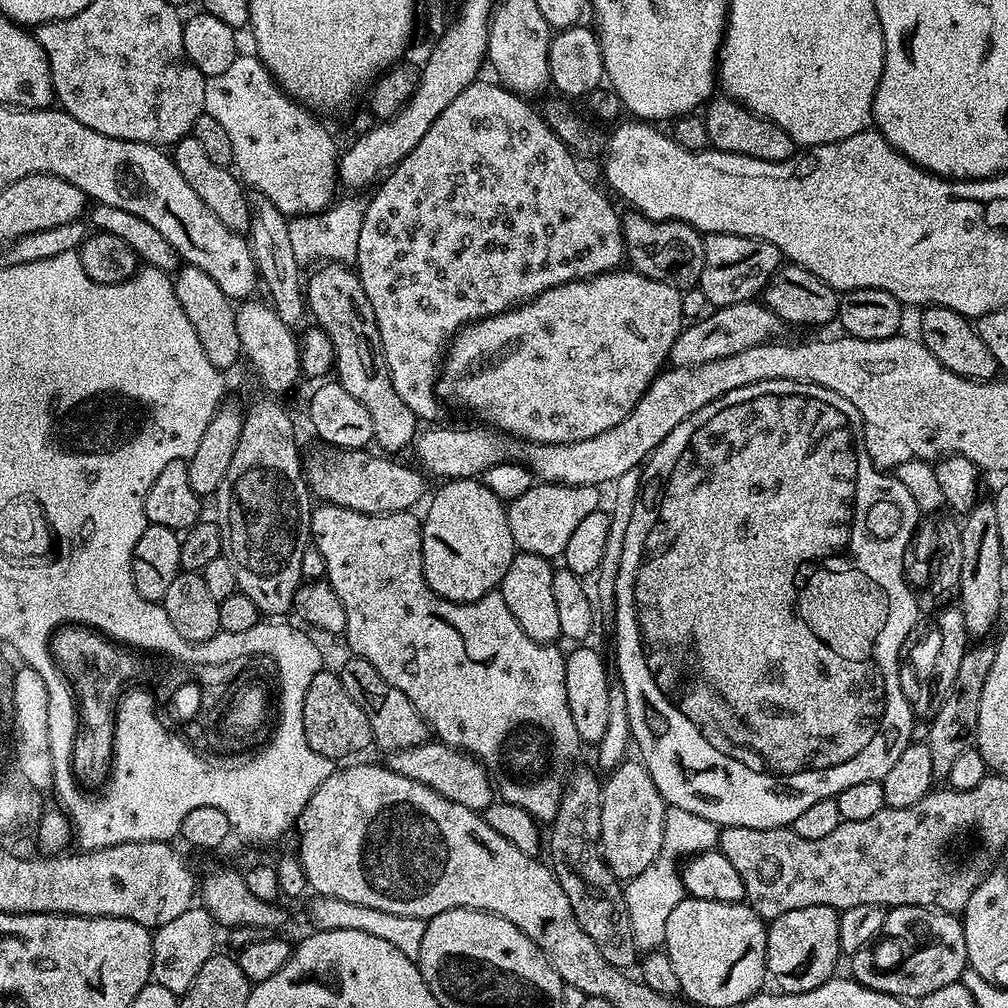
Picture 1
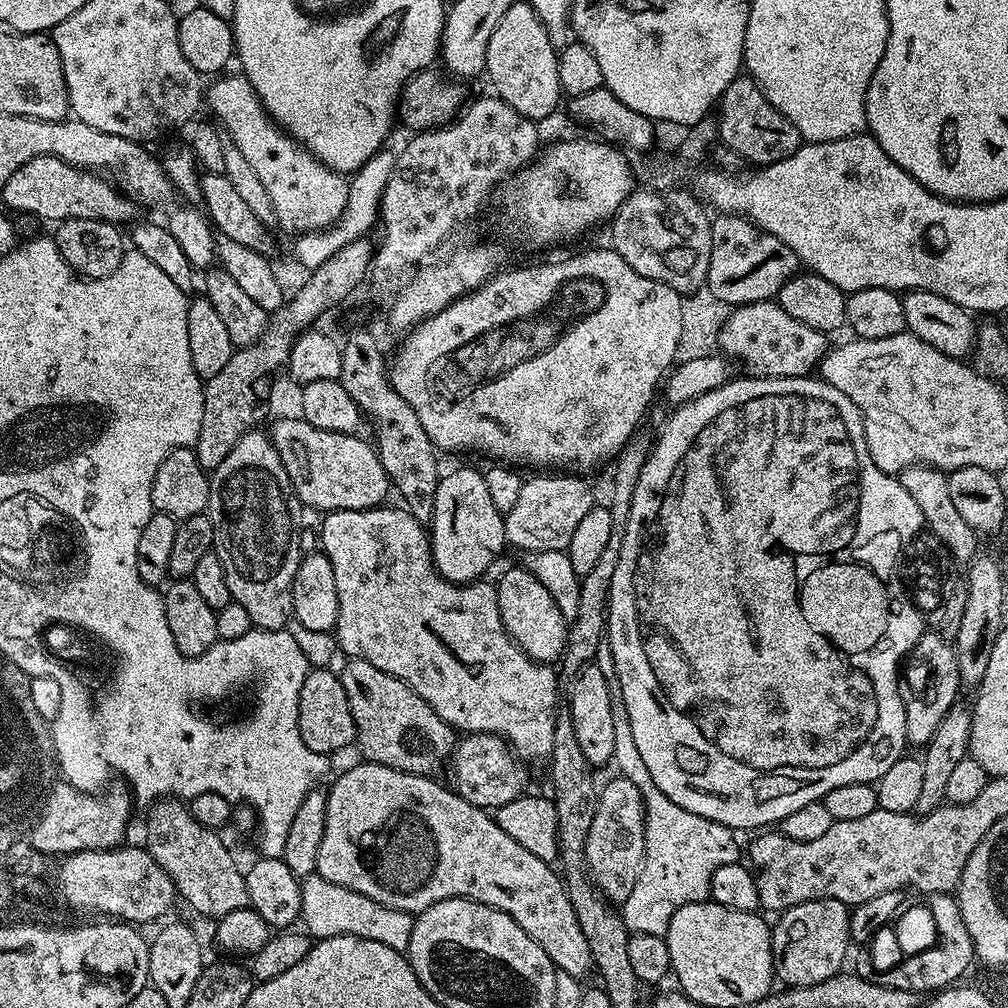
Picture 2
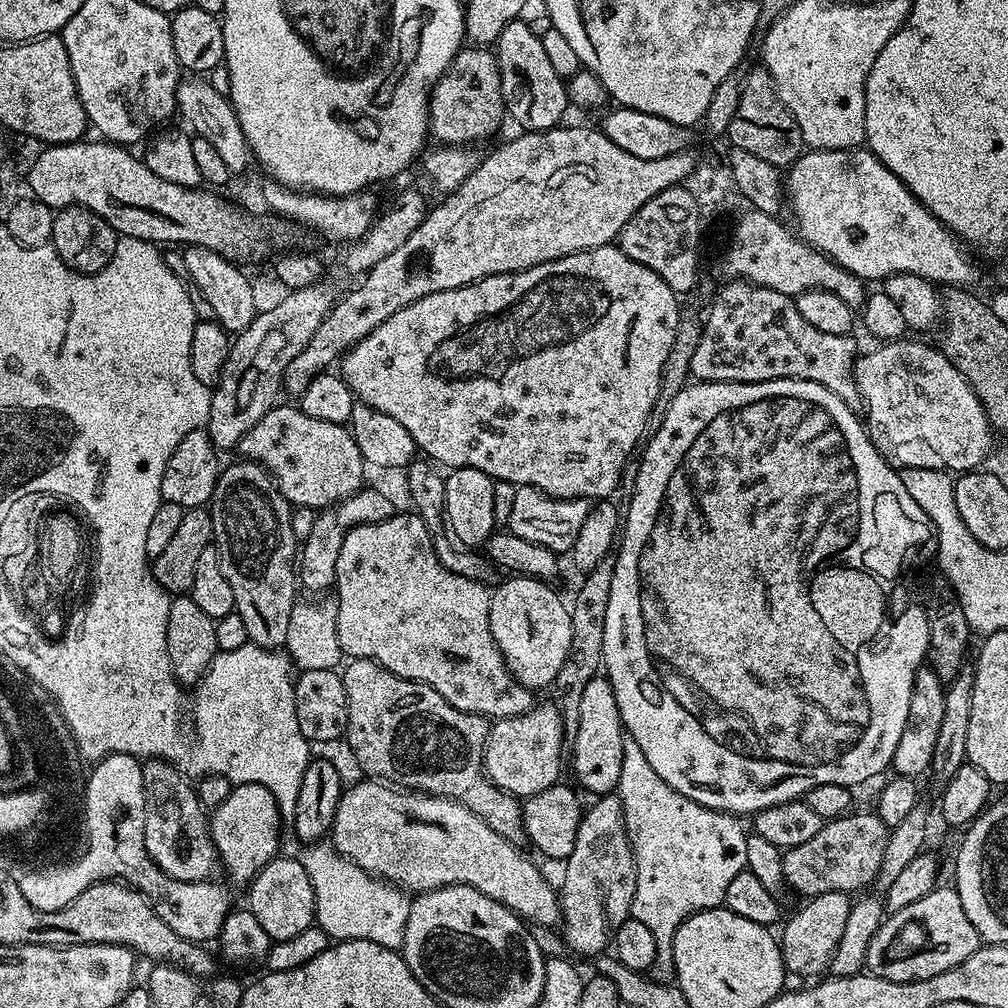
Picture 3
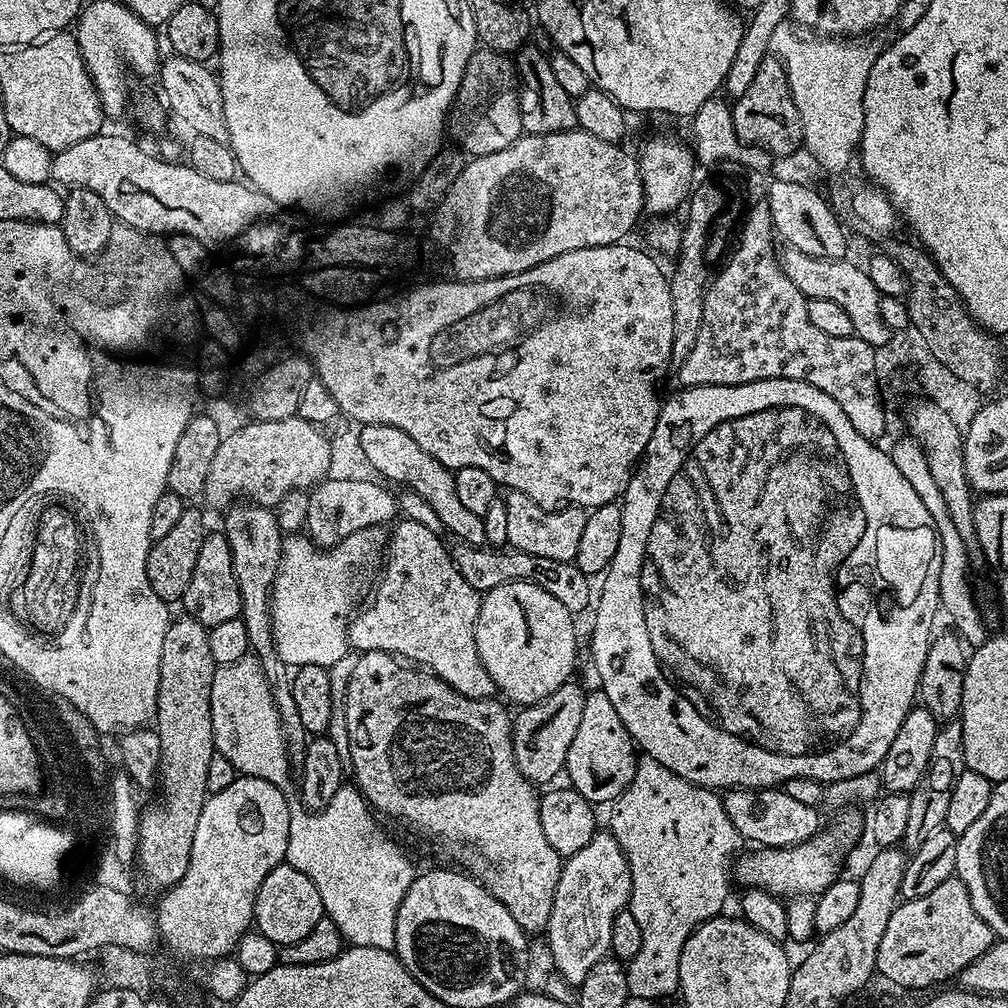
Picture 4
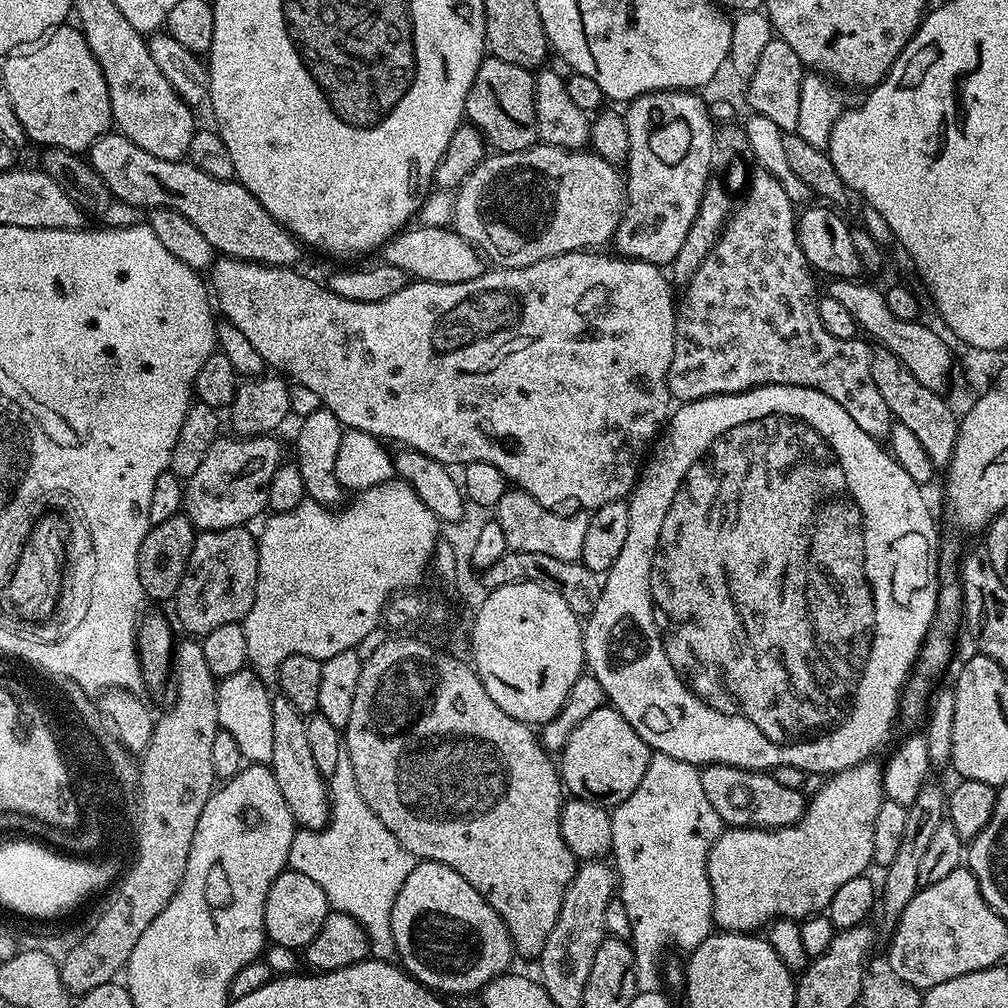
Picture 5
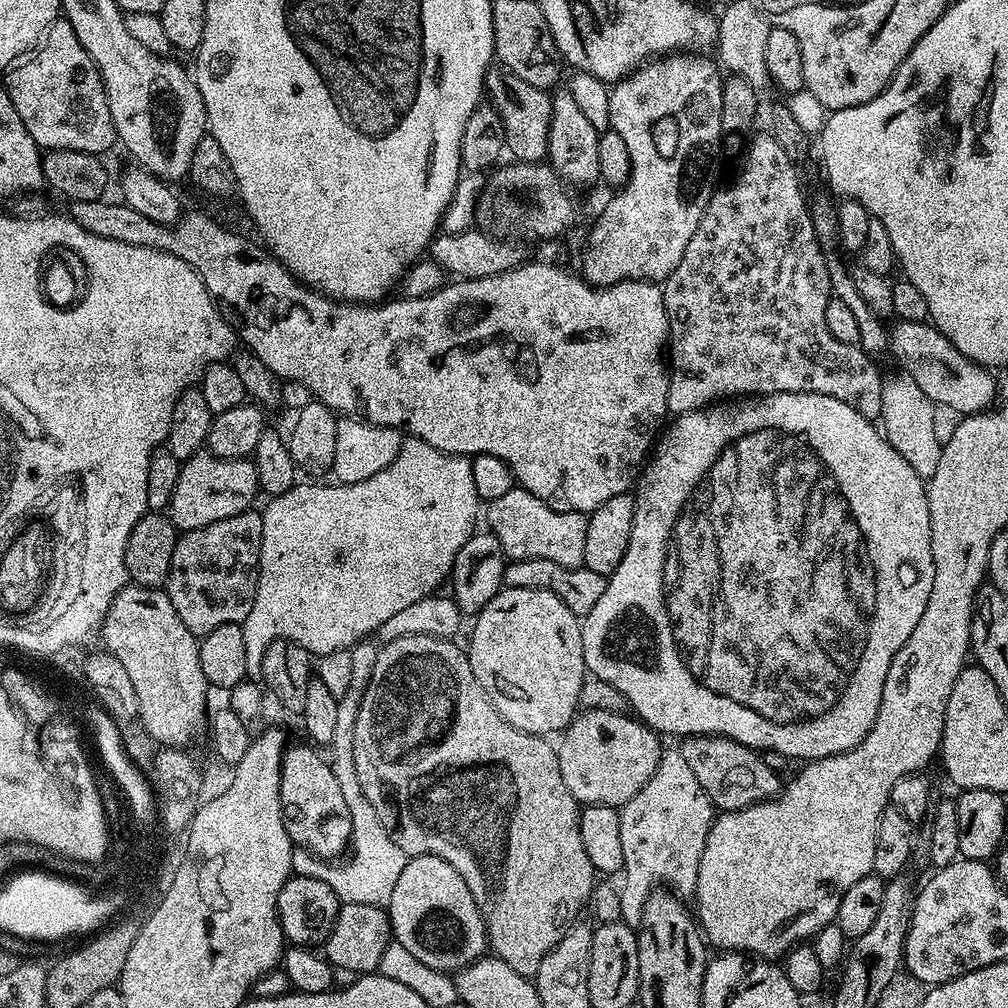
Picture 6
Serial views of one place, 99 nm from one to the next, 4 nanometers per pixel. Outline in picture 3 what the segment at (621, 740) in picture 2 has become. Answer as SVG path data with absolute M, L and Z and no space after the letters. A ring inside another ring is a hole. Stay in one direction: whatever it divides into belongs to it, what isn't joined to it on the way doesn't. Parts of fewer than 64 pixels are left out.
M627 734L622 738L622 778L618 778L618 795L624 807L624 825L632 843L632 856L636 859L636 889L630 916L631 919L643 922L650 934L654 934L656 961L650 969L651 979L668 982L674 976L672 943L678 926L682 926L682 922L686 922L686 918L696 912L705 912L723 905L730 881L747 869L746 842L749 833L744 832L740 825L743 823L731 812L707 808L686 798L686 794L678 794L674 786L666 786L666 782L654 774L650 762L646 762L646 754L642 754L638 742L634 742L634 738Z

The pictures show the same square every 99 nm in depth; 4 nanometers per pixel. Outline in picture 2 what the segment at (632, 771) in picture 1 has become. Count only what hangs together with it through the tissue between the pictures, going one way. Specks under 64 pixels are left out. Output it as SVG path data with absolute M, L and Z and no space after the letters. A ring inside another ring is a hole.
M617 775L608 785L599 789L594 810L594 822L590 822L590 834L586 834L586 850L584 851L584 867L588 879L600 889L604 899L613 905L622 906L626 898L630 898L630 890L634 890L634 882L638 882L638 874L642 870L644 853L649 847L644 837L644 799L625 776Z

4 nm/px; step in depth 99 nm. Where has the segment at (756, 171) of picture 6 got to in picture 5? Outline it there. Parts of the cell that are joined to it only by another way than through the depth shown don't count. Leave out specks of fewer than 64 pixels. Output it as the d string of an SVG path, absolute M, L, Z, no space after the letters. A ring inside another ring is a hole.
M756 170L756 173L751 173L750 179L746 184L746 191L743 193L742 199L744 201L735 205L734 211L731 216L728 217L727 223L720 230L720 236L716 239L716 244L712 248L710 254L706 254L706 258L702 262L702 266L698 266L698 270L694 274L694 278L690 278L690 282L683 289L684 301L681 299L676 305L676 333L674 334L674 358L670 362L670 370L668 371L668 392L672 396L673 401L687 402L689 400L701 400L702 398L710 398L711 396L725 396L726 394L734 394L735 392L748 392L752 388L761 388L767 384L785 384L786 386L802 386L803 388L809 388L810 390L818 390L822 394L826 394L826 398L834 398L834 402L838 402L838 406L842 406L842 410L846 410L846 414L850 414L850 418L854 418L854 422L858 422L858 426L862 426L862 430L866 430L866 434L870 434L870 438L884 442L891 437L893 418L890 406L886 406L886 401L882 399L882 393L878 391L878 385L874 383L872 377L872 353L874 351L873 345L869 343L867 339L857 338L854 340L839 340L834 338L834 334L829 334L827 330L822 326L822 318L818 318L818 291L816 292L816 280L814 270L808 265L806 260L806 254L802 254L802 246L798 242L798 234L796 233L796 222L798 219L797 209L792 204L789 195L782 190L782 183L778 182L778 179L774 178L774 175L763 171Z

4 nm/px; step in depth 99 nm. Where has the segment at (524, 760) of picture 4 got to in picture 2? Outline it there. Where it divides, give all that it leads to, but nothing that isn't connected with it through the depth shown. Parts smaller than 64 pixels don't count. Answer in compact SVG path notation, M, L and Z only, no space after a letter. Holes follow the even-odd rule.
M473 732L465 735L457 743L456 751L450 757L452 764L452 780L454 791L466 802L470 802L476 808L485 810L495 810L506 806L506 802L514 802L514 798L525 795L528 784L528 772L525 761L521 760L511 748L508 747L508 741L495 736L489 732Z

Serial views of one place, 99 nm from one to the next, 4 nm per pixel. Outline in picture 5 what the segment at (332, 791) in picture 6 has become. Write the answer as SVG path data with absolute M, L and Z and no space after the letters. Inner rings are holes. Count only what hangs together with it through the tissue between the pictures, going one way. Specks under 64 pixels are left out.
M276 694L272 696L272 721L274 742L270 767L278 782L278 790L282 790L282 798L286 798L286 806L293 821L301 829L324 828L329 819L330 788L326 778L315 765L313 756L310 755L310 741L306 738L308 722L305 713L297 710L290 702L290 698Z

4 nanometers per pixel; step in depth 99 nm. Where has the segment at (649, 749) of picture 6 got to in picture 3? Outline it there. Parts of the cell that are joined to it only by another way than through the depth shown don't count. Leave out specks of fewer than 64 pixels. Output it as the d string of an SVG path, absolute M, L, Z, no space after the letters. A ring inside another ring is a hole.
M598 674L590 678L582 694L582 703L578 705L578 734L570 741L570 768L572 764L576 771L575 783L581 789L584 787L593 792L593 797L617 791L618 778L622 778L622 738L625 734L624 723L618 714L618 698L614 698L607 675Z

